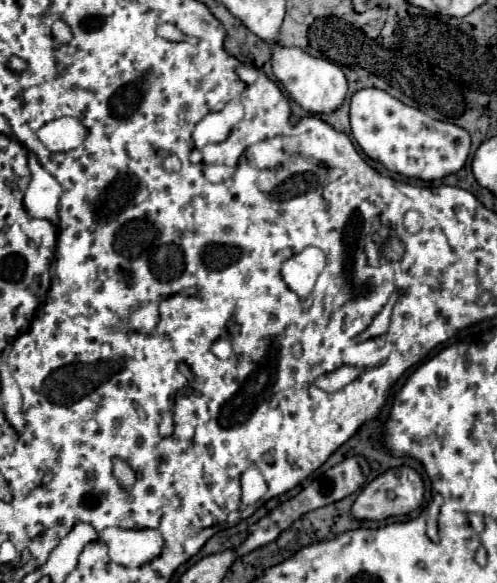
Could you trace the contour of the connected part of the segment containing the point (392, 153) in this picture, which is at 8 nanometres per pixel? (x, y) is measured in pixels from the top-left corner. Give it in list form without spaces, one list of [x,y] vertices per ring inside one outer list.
[[[361,89],[351,97],[351,129],[353,129],[353,135],[359,147],[369,159],[383,163],[383,167],[391,173],[399,173],[405,177],[417,177],[423,181],[443,179],[445,175],[459,171],[465,165],[467,155],[469,155],[469,133],[465,129],[453,123],[435,121],[423,111],[401,103],[399,99],[391,97],[389,93],[381,89]]]

